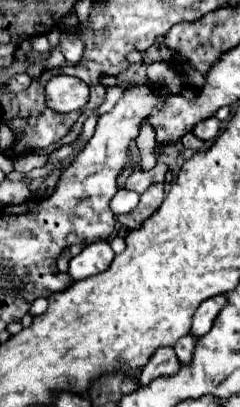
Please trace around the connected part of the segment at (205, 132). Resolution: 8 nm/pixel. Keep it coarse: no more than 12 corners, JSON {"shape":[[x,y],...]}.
{"shape":[[216,117],[200,121],[192,133],[202,141],[210,141],[220,131]]}

